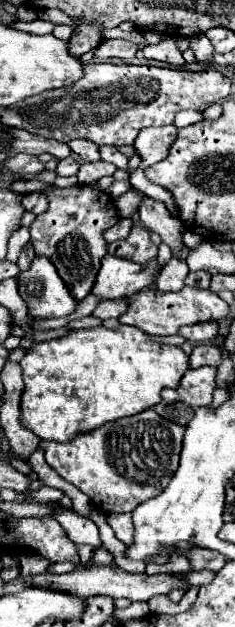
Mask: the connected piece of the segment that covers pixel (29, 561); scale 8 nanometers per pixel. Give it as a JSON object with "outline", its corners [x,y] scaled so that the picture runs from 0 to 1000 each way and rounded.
{"outline":[[[98,884],[89,887],[89,919],[149,919],[149,915],[183,915],[226,896],[166,887],[166,884]]]}

